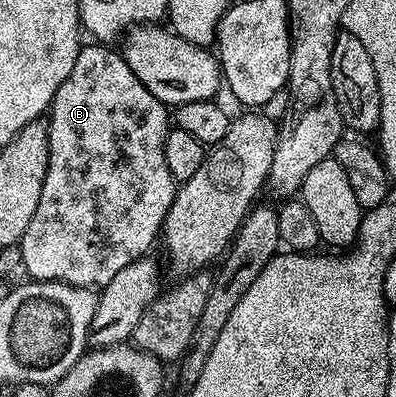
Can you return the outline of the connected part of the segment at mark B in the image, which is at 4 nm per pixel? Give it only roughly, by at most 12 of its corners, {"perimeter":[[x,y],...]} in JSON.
{"perimeter":[[101,42],[47,113],[35,280],[100,289],[158,243],[170,109]]}

